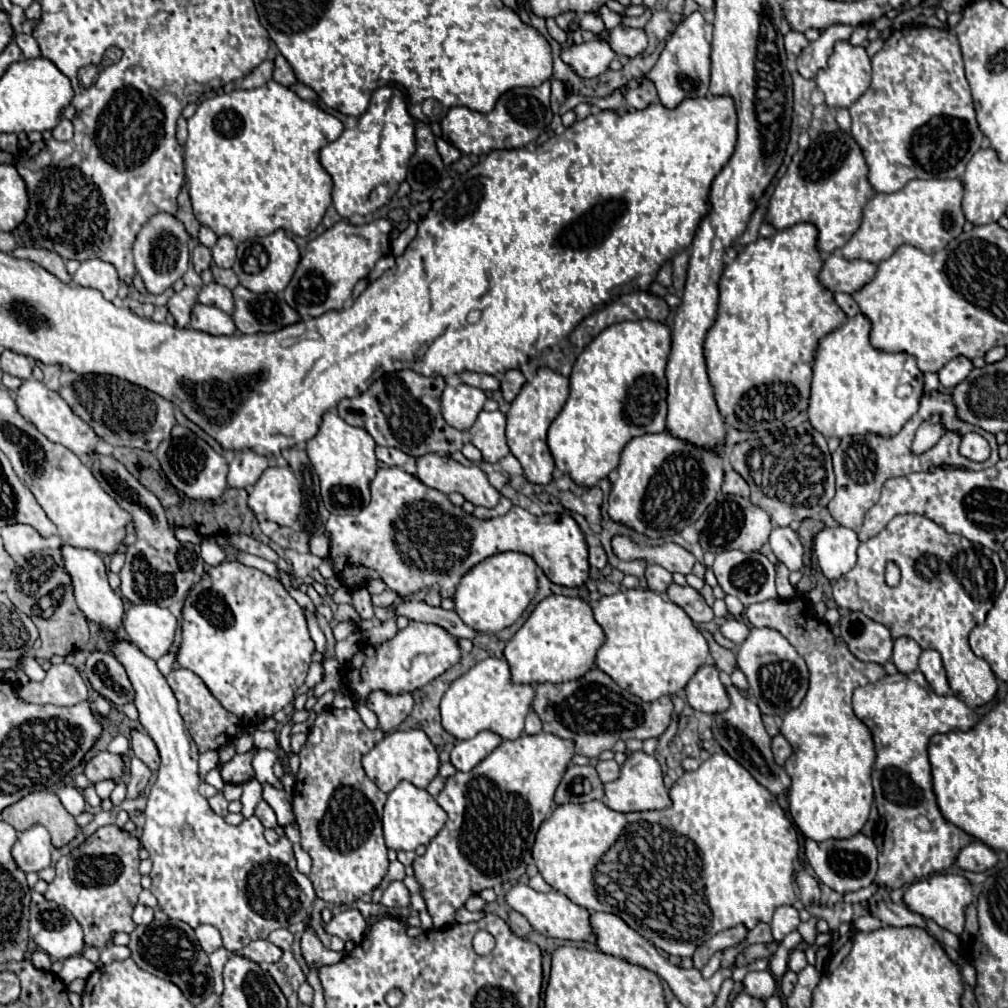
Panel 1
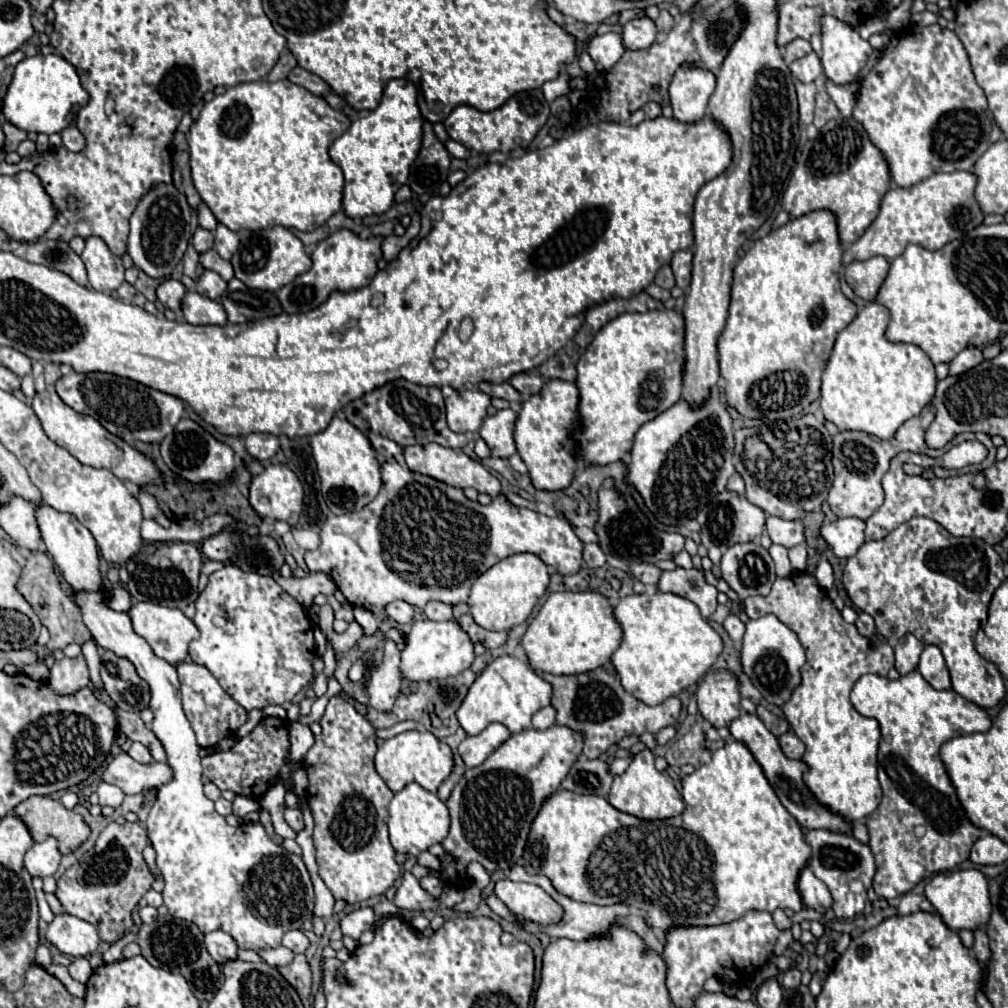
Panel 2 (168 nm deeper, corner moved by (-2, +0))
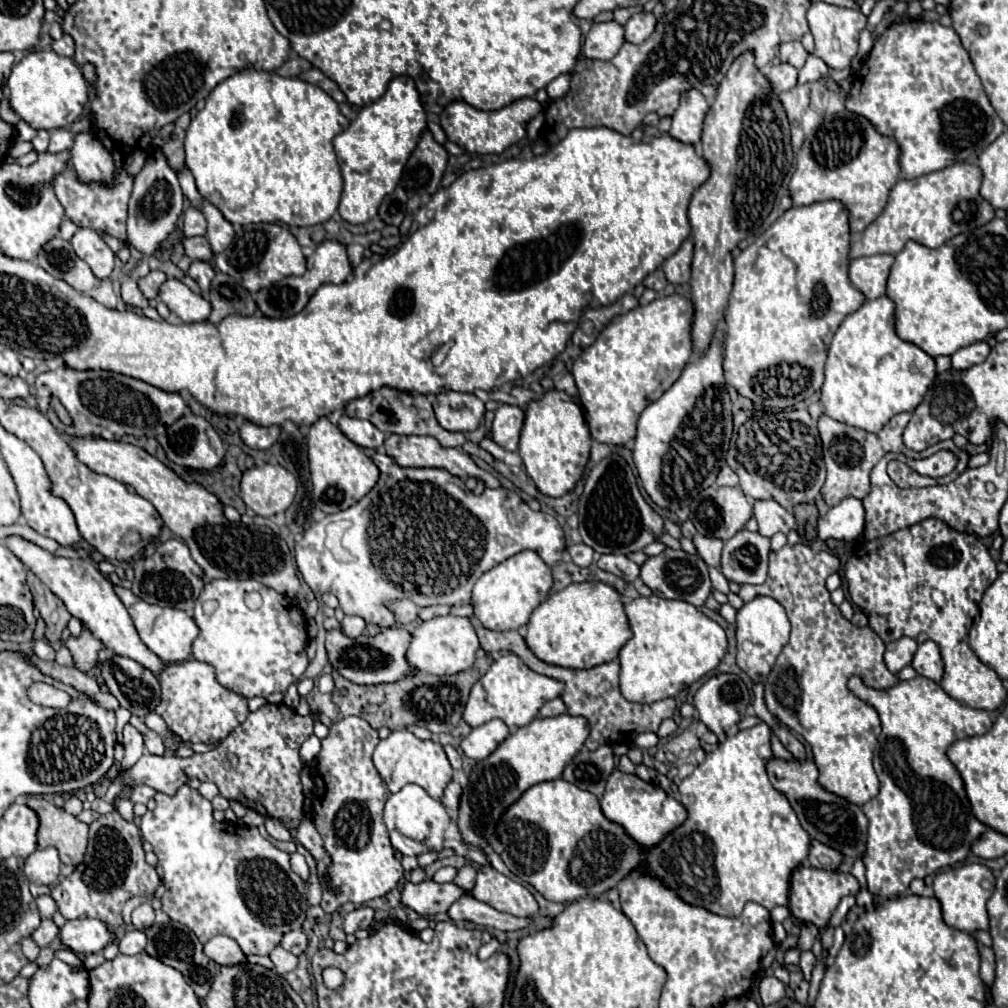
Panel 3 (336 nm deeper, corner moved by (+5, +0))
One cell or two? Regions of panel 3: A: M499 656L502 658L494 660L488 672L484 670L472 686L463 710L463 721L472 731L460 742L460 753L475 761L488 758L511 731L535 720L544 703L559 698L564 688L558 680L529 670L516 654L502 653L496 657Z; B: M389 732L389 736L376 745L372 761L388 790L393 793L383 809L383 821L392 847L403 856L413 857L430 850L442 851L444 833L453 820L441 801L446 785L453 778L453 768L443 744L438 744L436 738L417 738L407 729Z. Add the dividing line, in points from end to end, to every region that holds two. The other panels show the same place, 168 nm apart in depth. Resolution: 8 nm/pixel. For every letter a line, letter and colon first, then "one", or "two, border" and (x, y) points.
A: two, border (472, 728), (496, 718), (500, 719), (510, 731)
B: two, border (393, 793), (406, 783), (416, 783), (432, 797), (440, 799)

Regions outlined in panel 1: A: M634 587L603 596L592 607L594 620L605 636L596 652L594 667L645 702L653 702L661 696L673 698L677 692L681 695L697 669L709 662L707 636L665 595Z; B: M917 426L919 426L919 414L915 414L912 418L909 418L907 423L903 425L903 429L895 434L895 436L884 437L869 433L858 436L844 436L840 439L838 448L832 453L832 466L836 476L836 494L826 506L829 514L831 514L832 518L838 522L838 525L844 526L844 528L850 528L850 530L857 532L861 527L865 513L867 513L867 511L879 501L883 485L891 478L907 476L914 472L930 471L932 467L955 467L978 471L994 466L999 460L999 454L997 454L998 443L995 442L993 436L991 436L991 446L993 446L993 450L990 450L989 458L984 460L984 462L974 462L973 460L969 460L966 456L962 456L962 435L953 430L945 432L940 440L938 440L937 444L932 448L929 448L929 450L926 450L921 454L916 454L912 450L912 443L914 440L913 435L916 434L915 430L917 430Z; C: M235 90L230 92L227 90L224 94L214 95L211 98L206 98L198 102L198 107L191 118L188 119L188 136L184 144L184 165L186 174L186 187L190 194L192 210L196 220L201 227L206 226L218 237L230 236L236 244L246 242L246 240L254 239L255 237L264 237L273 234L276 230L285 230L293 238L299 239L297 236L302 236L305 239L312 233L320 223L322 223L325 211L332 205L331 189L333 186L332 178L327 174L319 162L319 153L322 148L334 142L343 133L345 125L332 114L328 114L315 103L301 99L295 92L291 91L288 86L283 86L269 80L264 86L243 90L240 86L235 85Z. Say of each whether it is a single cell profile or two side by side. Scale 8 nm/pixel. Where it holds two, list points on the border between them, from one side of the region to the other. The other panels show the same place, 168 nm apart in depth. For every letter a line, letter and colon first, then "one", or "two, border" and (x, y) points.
A: one
B: one
C: one

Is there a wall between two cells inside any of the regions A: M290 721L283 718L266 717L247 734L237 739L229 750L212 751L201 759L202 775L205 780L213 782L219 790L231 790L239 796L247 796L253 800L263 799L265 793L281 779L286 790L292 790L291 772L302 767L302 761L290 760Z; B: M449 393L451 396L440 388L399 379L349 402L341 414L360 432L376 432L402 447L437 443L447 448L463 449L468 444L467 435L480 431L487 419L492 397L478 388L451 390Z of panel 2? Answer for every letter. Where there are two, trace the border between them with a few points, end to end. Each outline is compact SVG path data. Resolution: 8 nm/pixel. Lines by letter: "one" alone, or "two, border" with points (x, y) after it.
A: one
B: two, border (445, 394), (443, 402), (446, 423), (454, 431), (467, 434)

